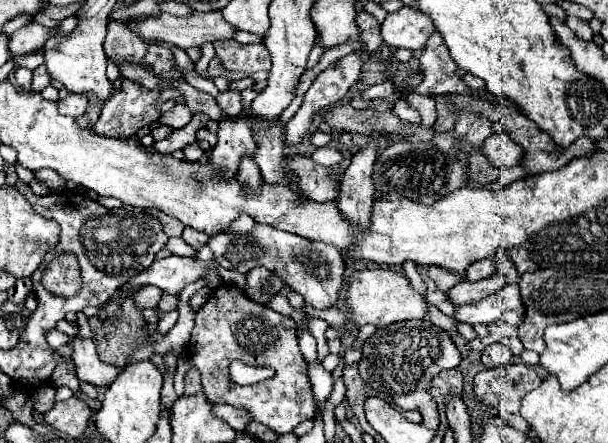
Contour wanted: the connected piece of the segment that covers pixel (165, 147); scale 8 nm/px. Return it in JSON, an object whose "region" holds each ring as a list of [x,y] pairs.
{"region":[[[194,115],[192,121],[186,127],[172,131],[172,135],[168,139],[154,143],[152,147],[148,147],[148,151],[154,149],[154,151],[160,151],[160,153],[172,153],[176,149],[184,149],[186,145],[192,145],[196,141],[196,133],[202,127],[206,127],[206,123],[208,123],[206,115]]]}

